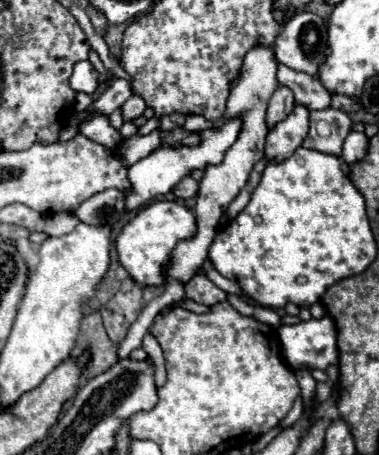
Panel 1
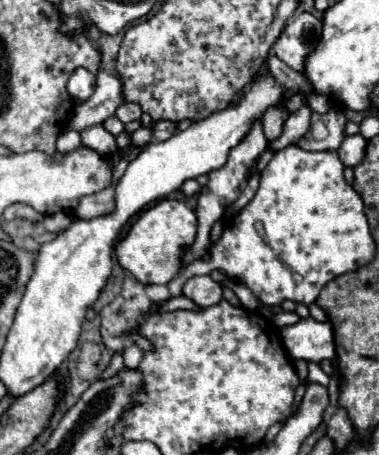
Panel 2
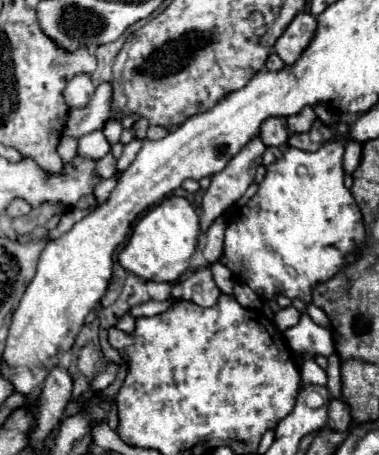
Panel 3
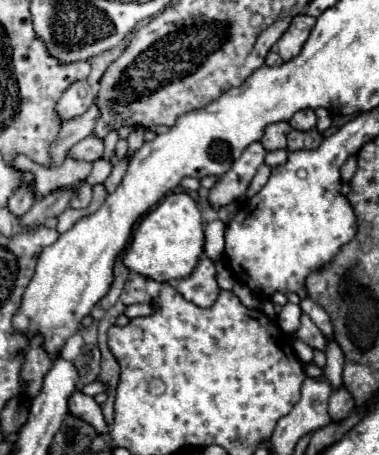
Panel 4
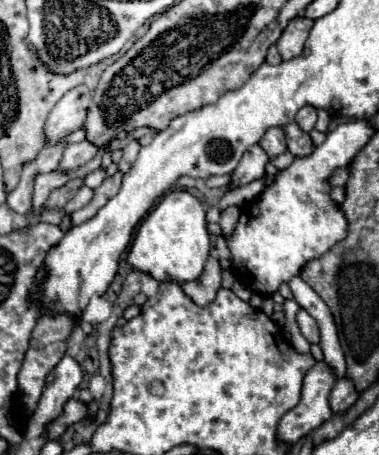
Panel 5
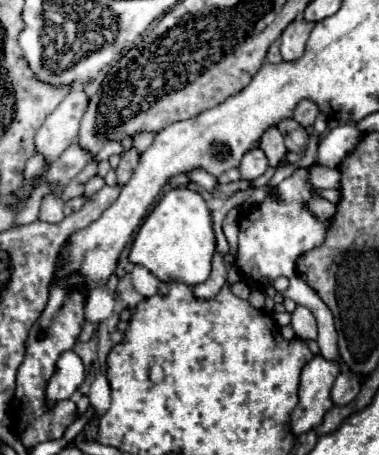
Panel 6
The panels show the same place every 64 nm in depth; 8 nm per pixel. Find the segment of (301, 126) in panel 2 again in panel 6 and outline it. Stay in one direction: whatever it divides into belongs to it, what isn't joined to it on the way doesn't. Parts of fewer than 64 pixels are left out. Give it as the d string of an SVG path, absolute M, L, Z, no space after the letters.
M300 100L298 106L294 108L294 116L292 118L306 128L306 126L314 124L314 120L316 120L318 114L320 114L320 108L312 100Z

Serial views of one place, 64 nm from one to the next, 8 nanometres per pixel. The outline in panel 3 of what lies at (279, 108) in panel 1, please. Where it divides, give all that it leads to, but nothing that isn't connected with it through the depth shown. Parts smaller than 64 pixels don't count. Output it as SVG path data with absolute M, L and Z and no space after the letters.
M276 118L276 120L266 120L262 124L262 130L260 130L260 138L266 146L286 146L286 140L288 140L288 124L286 124L286 118Z

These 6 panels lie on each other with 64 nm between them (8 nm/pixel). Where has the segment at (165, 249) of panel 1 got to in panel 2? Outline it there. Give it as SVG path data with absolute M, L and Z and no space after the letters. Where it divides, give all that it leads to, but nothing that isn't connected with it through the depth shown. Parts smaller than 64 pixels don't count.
M160 200L154 206L150 206L148 210L144 210L138 220L132 224L130 232L126 234L126 238L122 238L116 244L116 256L118 262L124 270L132 272L136 276L136 280L140 280L142 284L168 284L184 266L184 254L186 248L194 242L196 238L196 214L194 210L190 210L182 200Z

